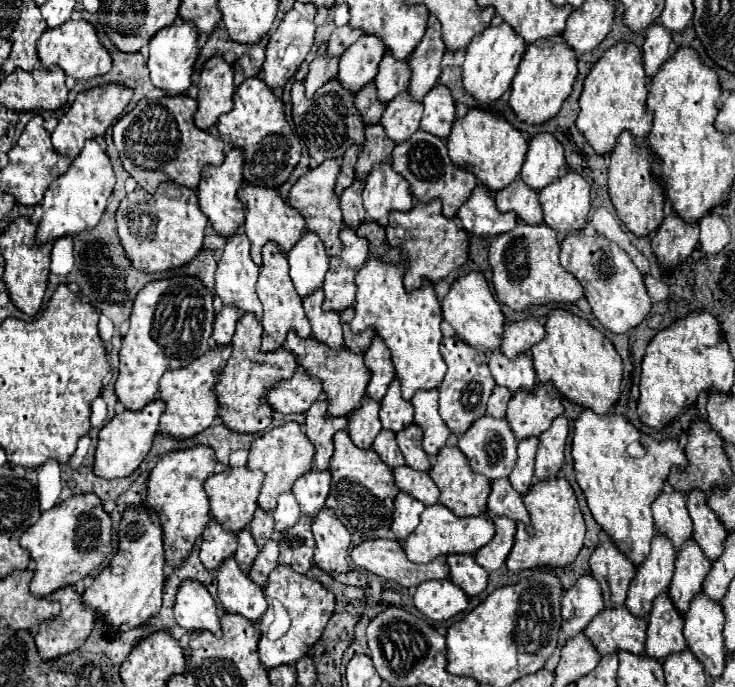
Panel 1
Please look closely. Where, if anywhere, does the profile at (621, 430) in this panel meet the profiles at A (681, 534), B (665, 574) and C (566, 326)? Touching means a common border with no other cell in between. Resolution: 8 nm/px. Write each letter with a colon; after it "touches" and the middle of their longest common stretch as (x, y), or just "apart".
A: touches (651, 508)
B: touches (649, 550)
C: touches (597, 412)

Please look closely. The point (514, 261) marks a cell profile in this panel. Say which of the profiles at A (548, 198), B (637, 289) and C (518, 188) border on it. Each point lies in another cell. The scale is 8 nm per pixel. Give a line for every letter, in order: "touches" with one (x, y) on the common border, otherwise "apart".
A: touches (552, 228)
B: touches (568, 270)
C: touches (529, 223)

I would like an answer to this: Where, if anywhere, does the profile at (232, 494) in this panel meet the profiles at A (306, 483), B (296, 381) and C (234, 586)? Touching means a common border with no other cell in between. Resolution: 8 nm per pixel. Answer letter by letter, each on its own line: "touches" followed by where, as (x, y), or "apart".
A: apart
B: apart
C: apart

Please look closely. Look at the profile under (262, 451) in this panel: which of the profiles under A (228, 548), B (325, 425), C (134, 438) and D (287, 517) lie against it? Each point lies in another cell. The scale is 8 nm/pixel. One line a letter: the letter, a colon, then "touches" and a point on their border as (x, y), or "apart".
A: apart
B: touches (311, 444)
C: apart
D: touches (279, 495)

